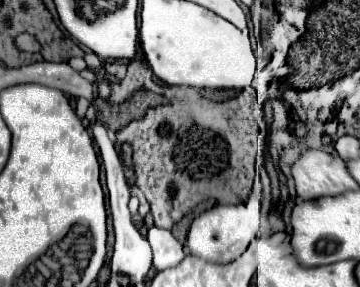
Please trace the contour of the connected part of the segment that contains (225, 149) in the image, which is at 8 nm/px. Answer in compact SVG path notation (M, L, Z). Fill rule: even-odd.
M177 87L177 99L173 99L169 105L147 109L147 115L143 119L131 121L125 129L117 133L119 141L127 141L133 147L133 169L137 175L137 187L151 203L151 215L157 227L171 229L189 211L193 211L197 203L207 199L225 199L225 203L245 203L249 199L255 177L255 157L259 145L257 139L261 133L253 115L253 107L255 103L241 105L237 97L223 103L213 103L201 97L199 91L193 87Z

